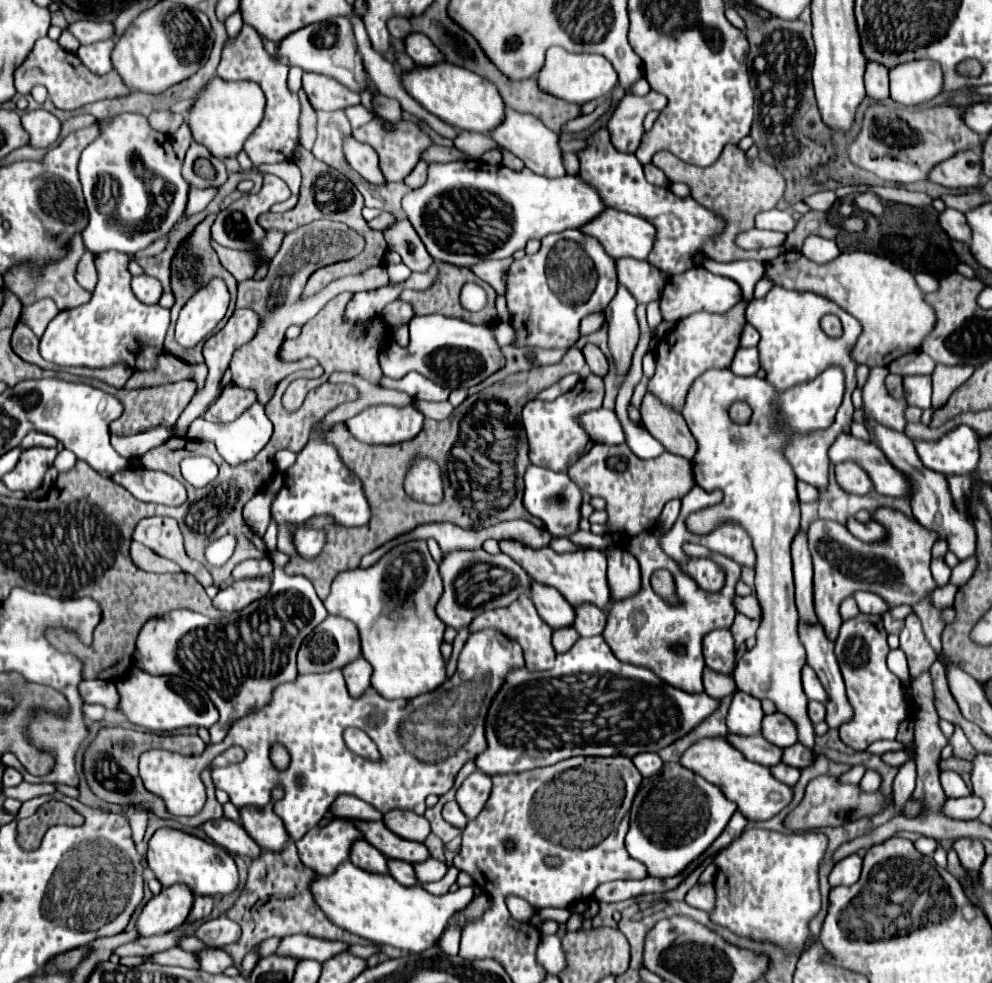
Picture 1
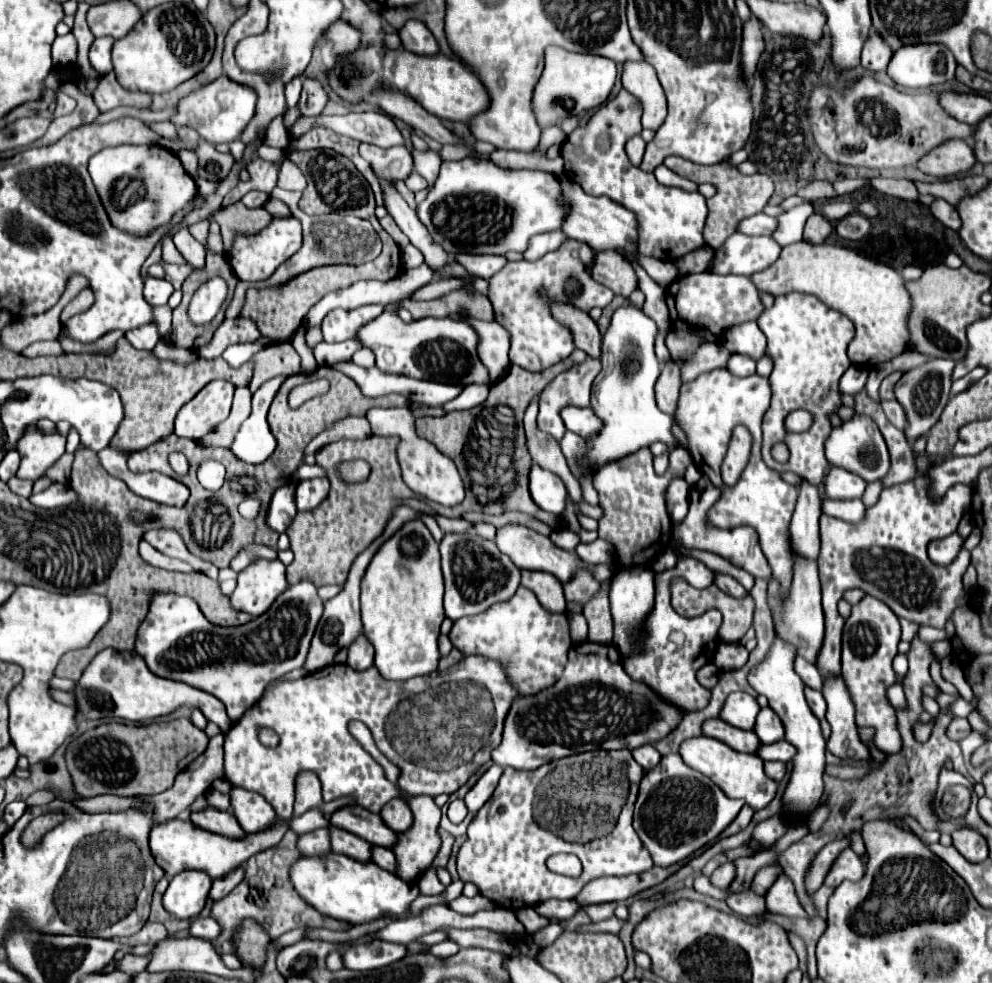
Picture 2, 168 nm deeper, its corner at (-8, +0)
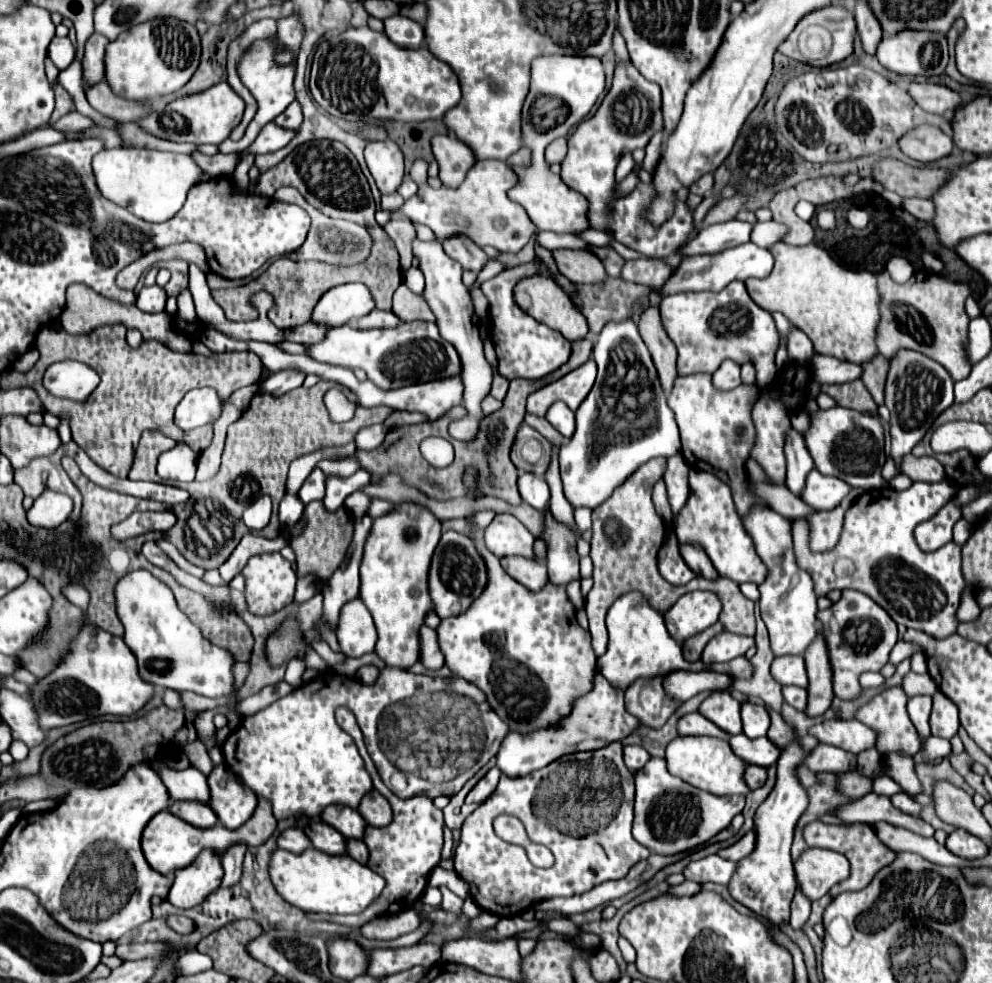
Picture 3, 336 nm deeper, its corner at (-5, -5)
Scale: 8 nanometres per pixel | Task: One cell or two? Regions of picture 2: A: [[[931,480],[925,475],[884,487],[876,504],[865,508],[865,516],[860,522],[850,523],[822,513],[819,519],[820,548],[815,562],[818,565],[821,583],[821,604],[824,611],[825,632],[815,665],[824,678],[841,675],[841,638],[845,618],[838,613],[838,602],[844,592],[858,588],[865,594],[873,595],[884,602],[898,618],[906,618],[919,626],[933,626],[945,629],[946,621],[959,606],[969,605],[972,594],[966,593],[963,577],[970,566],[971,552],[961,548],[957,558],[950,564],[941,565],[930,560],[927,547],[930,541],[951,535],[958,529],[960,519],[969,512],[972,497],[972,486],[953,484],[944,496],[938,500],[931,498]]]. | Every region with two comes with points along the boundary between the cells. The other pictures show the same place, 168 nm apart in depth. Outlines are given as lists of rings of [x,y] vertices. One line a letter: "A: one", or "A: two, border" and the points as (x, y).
A: one

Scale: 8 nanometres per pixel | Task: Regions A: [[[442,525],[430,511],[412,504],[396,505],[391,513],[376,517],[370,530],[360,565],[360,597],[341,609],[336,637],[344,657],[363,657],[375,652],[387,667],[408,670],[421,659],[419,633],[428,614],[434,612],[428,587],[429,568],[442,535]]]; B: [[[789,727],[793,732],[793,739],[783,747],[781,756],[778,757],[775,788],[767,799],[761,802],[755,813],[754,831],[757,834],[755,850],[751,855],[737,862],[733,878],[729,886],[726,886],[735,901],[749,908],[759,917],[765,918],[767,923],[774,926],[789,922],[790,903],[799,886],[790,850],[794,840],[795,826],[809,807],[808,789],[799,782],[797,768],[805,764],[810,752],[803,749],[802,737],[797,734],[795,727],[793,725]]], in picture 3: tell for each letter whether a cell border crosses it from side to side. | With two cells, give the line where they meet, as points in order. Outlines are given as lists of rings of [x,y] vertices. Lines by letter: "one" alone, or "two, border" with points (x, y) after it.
A: two, border (360, 597), (359, 599), (368, 611), (376, 630), (377, 638), (374, 644), (374, 651)
B: one

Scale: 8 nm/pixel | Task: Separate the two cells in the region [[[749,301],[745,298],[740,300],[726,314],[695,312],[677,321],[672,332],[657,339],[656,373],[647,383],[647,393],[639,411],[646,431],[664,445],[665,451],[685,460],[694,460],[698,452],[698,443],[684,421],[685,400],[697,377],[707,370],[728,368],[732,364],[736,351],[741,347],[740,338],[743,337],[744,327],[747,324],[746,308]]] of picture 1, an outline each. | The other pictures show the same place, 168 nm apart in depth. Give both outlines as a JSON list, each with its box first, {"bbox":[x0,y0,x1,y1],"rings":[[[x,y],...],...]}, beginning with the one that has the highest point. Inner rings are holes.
[{"bbox":[647,299,749,415],"rings":[[[742,299],[726,314],[695,312],[676,322],[676,327],[666,336],[657,339],[655,348],[656,370],[647,383],[647,393],[665,407],[683,415],[685,400],[697,377],[711,369],[730,367],[740,349],[740,338],[743,337],[747,324],[746,308],[749,299]]]},{"bbox":[639,393,698,460],"rings":[[[649,393],[644,395],[639,411],[646,431],[664,445],[665,451],[685,460],[694,460],[698,452],[698,443],[684,421],[683,415],[677,415]]]}]

